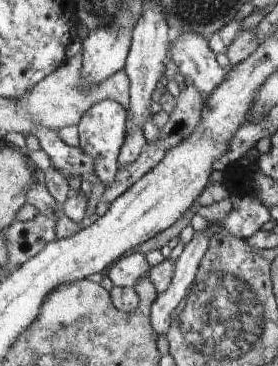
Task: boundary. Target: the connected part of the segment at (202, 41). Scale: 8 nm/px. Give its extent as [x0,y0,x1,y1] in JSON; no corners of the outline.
[171,32,230,103]

